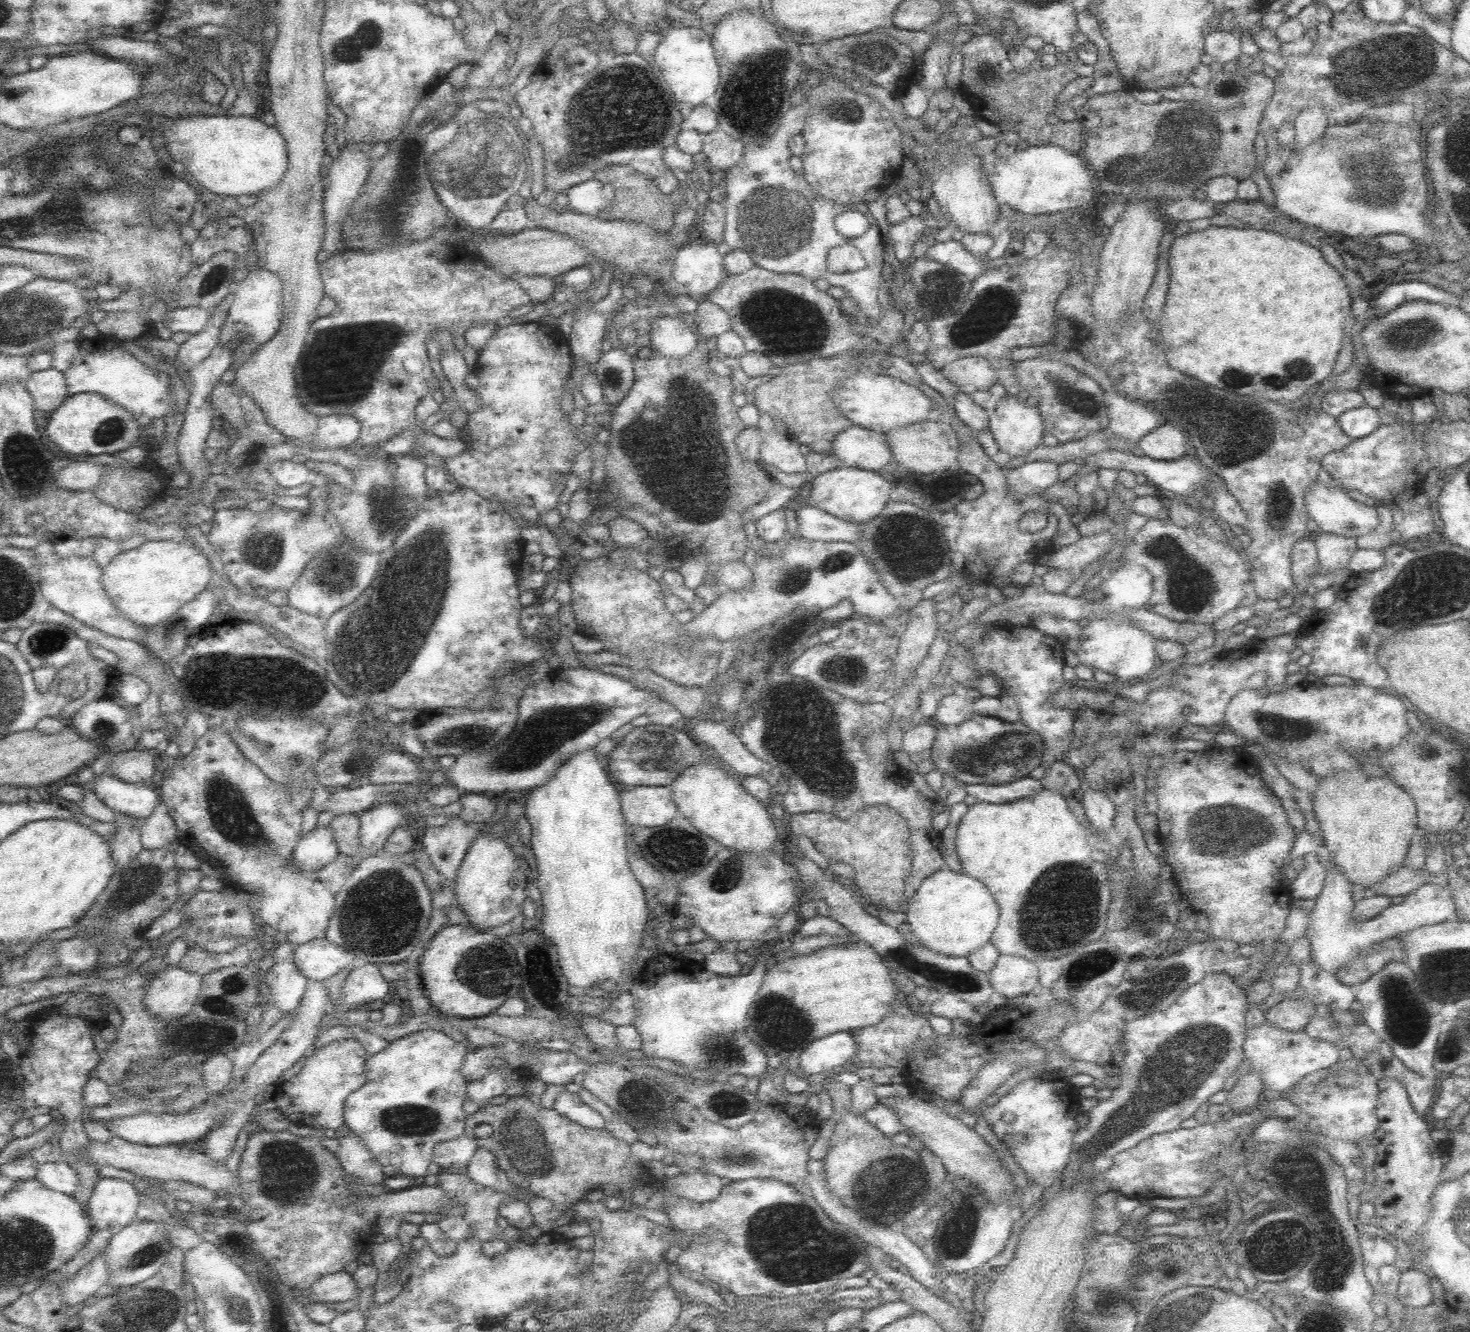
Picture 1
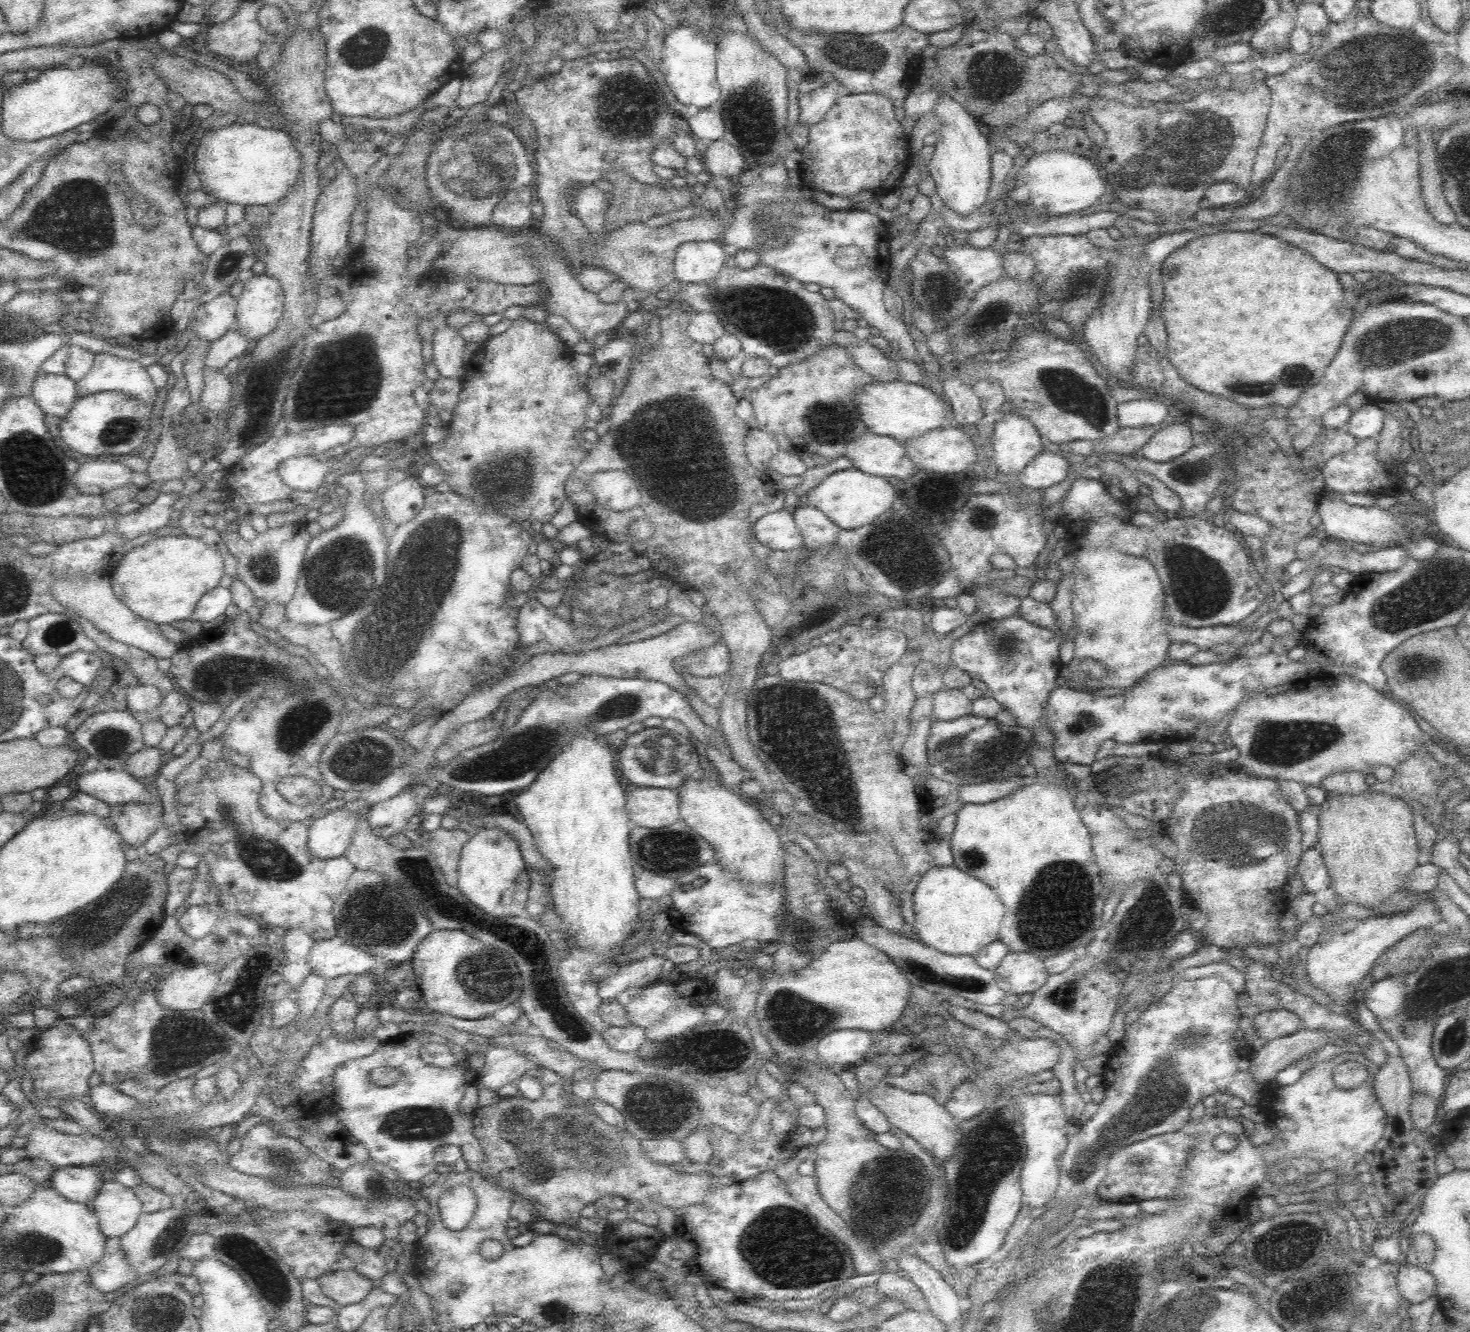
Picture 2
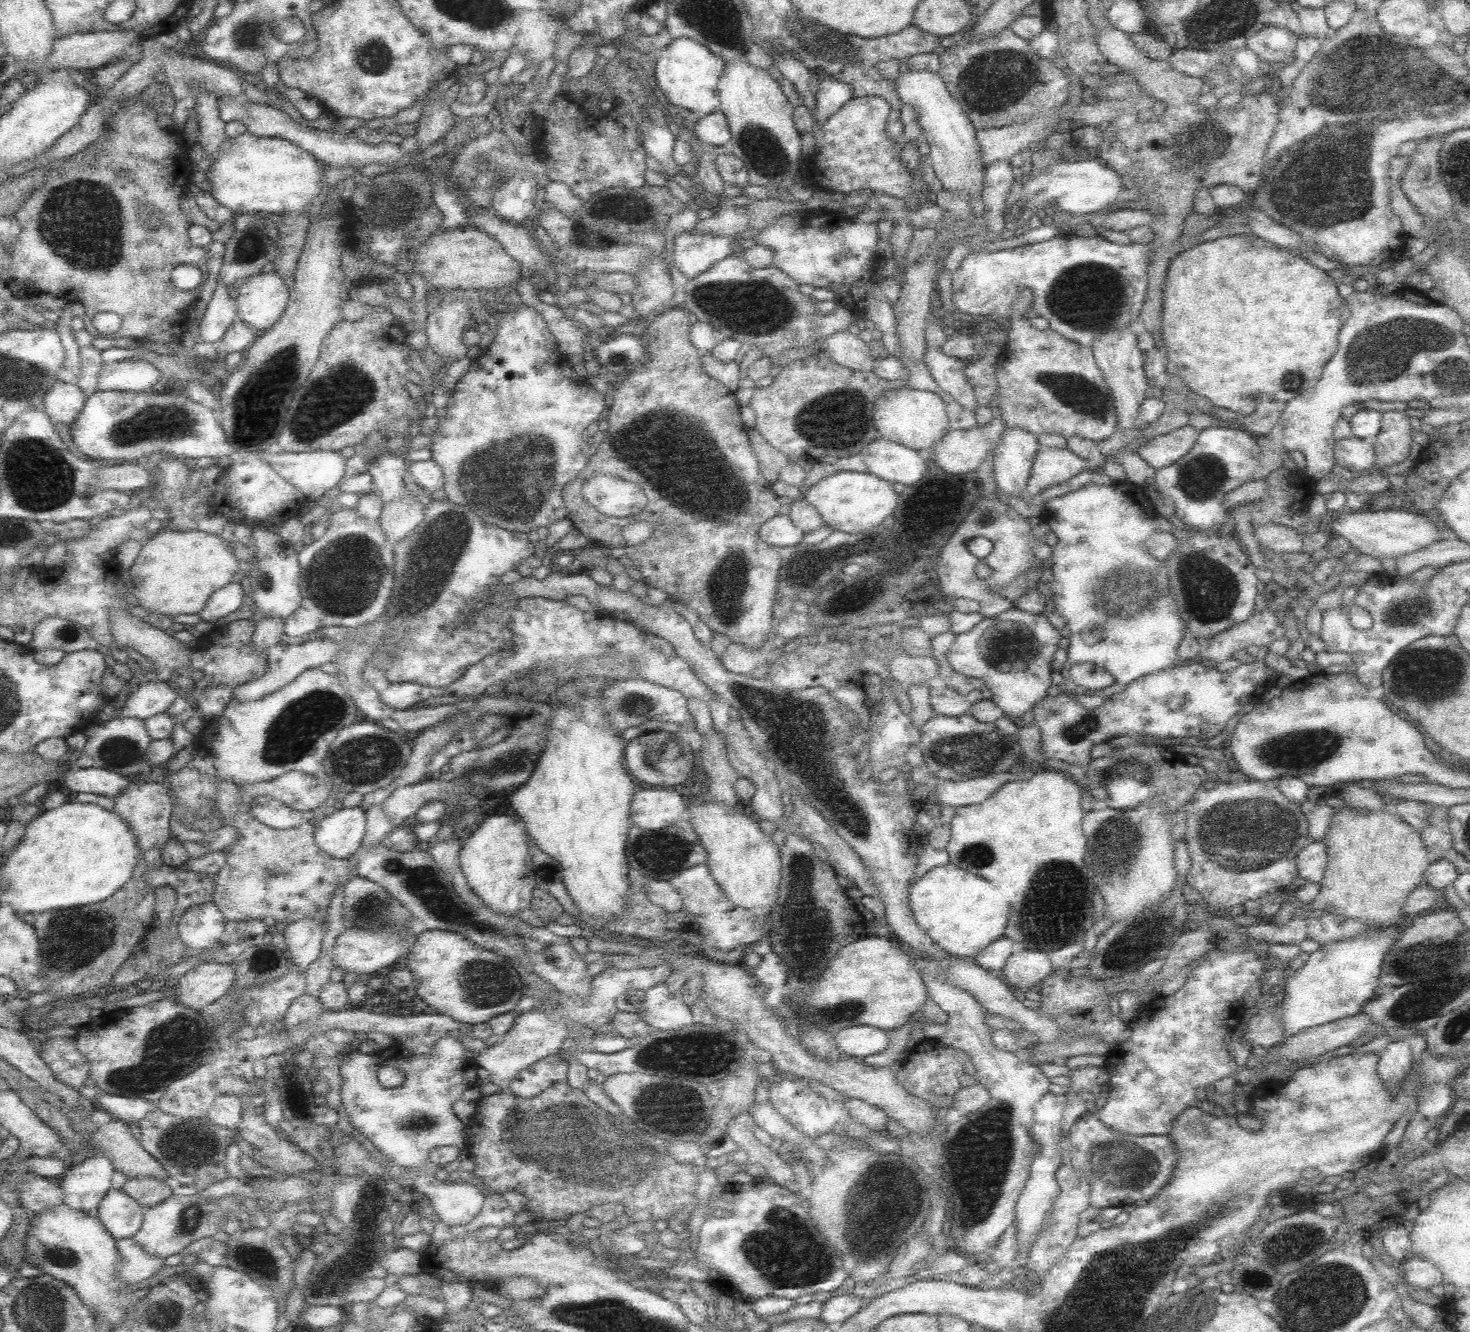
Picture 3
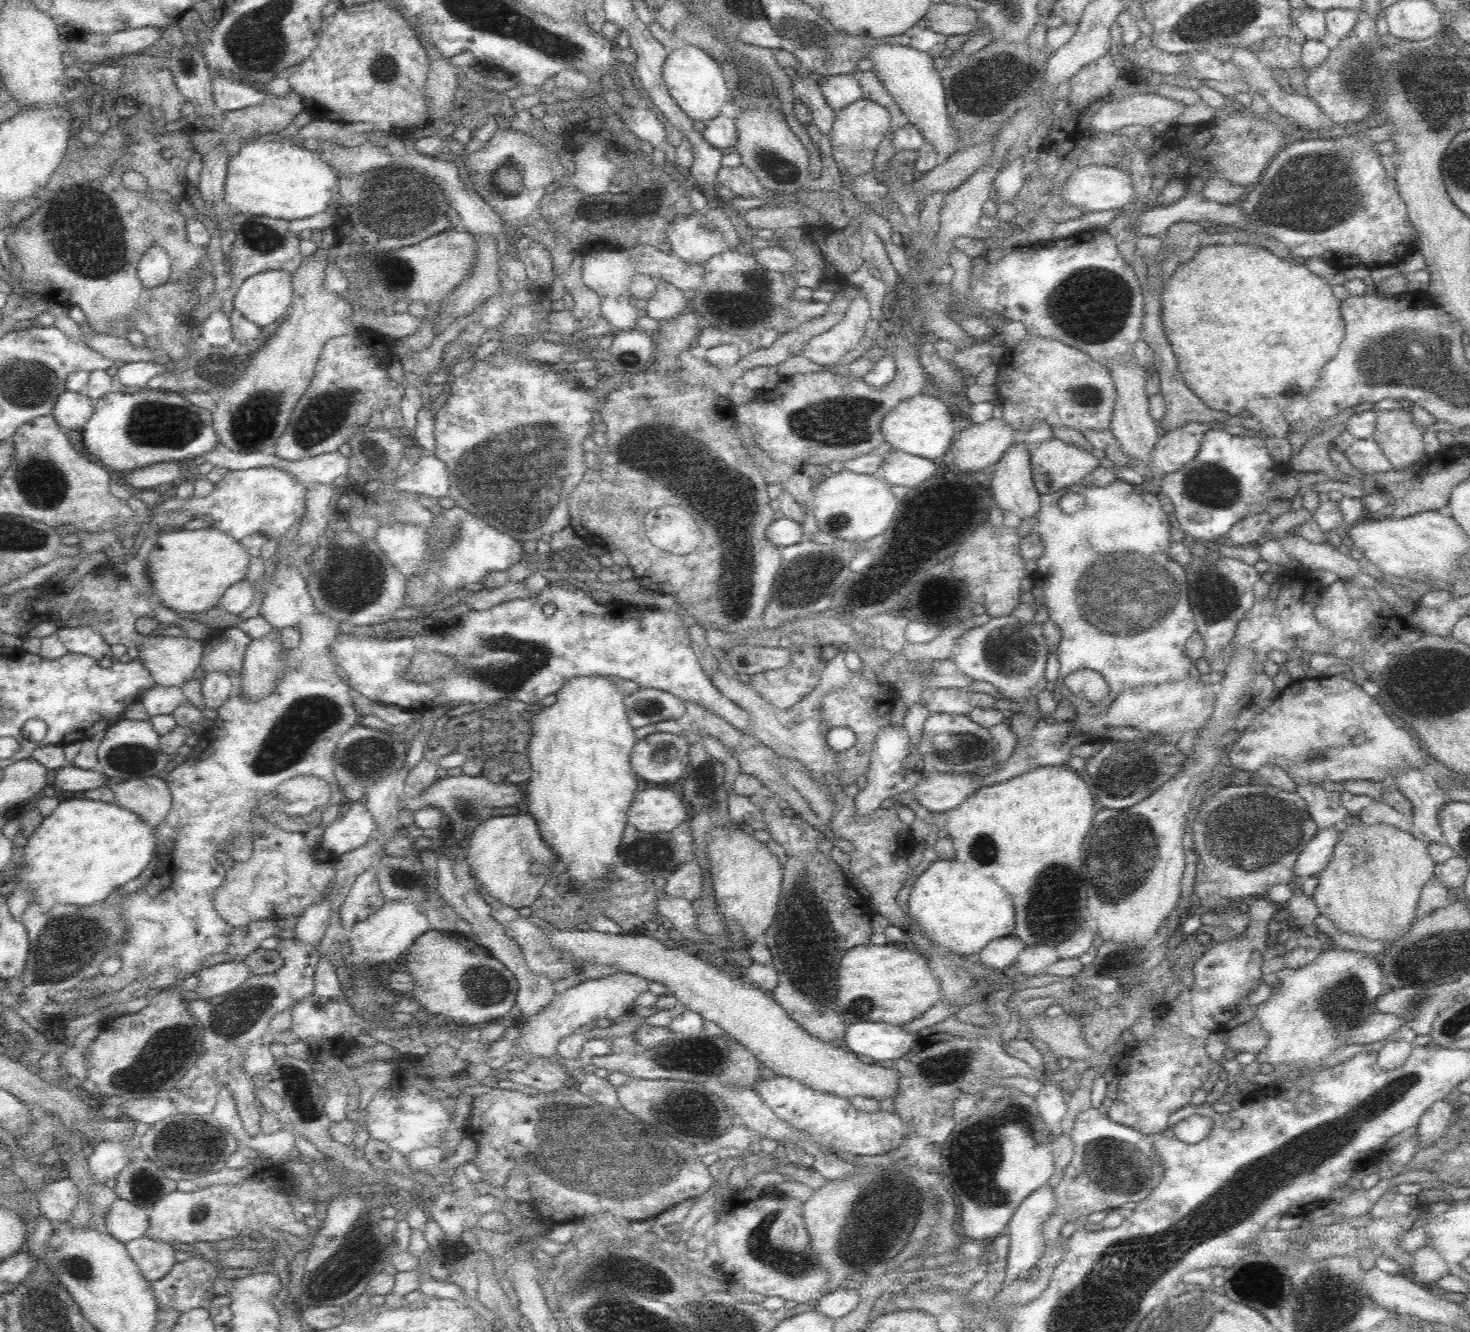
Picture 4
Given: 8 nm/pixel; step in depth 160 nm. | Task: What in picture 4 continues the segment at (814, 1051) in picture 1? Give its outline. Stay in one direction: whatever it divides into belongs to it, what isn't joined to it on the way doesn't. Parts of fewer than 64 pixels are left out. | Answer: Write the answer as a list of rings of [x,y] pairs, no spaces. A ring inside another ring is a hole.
[[[856,1022],[846,1028],[844,1047],[866,1060],[897,1060],[902,1058],[912,1048],[917,1048],[919,1034],[910,1033],[904,1027],[881,1022]]]

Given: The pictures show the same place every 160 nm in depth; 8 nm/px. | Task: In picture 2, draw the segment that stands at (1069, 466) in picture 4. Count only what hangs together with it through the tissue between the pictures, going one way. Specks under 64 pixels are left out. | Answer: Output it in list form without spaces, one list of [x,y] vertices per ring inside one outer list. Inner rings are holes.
[[[1044,451],[1023,468],[1017,479],[1025,487],[1044,490],[1066,480],[1069,465],[1067,458]]]

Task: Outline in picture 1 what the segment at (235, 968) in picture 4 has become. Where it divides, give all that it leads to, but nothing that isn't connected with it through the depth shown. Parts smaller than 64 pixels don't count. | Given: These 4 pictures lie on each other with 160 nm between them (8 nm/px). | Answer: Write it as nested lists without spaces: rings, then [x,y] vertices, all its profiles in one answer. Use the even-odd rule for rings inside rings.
[[[165,964],[161,967],[162,972],[150,977],[150,984],[143,991],[143,1004],[149,1014],[156,1019],[168,1020],[191,1014],[194,1002],[201,994],[202,977],[188,972],[178,966]]]

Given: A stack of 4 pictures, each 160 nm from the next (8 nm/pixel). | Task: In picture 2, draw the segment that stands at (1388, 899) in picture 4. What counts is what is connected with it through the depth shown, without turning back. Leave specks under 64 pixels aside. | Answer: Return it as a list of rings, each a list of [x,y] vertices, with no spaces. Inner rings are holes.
[[[1364,790],[1362,794],[1332,794],[1327,796],[1326,800],[1320,804],[1320,814],[1318,818],[1318,846],[1321,848],[1323,861],[1325,862],[1327,871],[1330,875],[1329,891],[1339,896],[1339,899],[1344,903],[1355,902],[1360,906],[1365,906],[1366,908],[1372,909],[1372,906],[1376,906],[1376,904],[1380,904],[1382,900],[1386,900],[1392,892],[1398,891],[1400,886],[1404,884],[1404,880],[1406,880],[1408,872],[1410,872],[1412,868],[1419,865],[1418,854],[1420,854],[1420,849],[1418,849],[1418,841],[1416,841],[1415,830],[1413,827],[1413,809],[1399,796],[1382,792],[1371,792],[1370,790]]]

